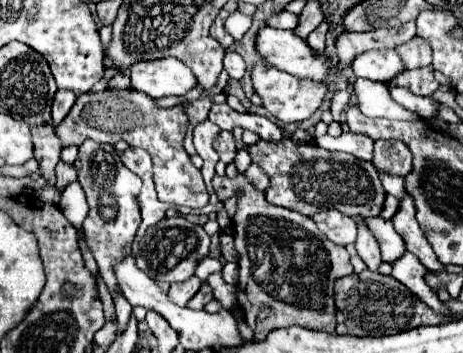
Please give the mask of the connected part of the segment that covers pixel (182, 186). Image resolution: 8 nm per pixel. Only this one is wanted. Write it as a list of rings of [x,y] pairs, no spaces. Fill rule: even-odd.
[[[105,89],[79,95],[77,103],[73,105],[73,111],[69,111],[61,125],[55,127],[55,133],[63,141],[63,147],[81,145],[85,139],[93,139],[97,143],[107,145],[115,145],[119,139],[125,139],[129,145],[145,149],[153,159],[153,179],[159,199],[169,205],[185,205],[191,209],[199,209],[209,203],[209,193],[205,189],[201,171],[191,163],[191,157],[183,147],[187,127],[189,117],[183,103],[163,109],[157,107],[157,101],[143,91]]]

